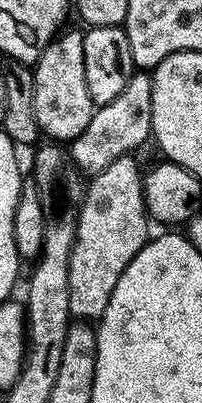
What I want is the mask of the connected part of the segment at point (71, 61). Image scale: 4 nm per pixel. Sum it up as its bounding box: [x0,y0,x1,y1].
[32,31,95,142]

